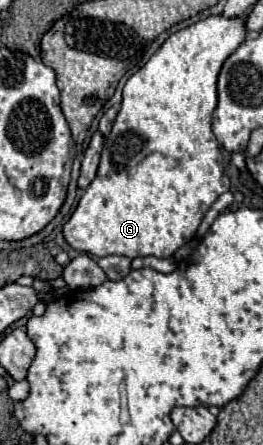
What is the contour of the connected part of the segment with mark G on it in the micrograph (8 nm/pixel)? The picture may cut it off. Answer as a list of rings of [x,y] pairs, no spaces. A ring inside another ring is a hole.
[[[209,16],[205,20],[199,20],[197,24],[189,26],[189,28],[183,28],[179,32],[175,32],[173,36],[169,36],[165,40],[165,44],[149,58],[149,62],[139,68],[123,86],[123,102],[121,102],[121,110],[113,122],[113,130],[109,134],[109,138],[105,138],[105,146],[103,146],[103,152],[101,152],[101,164],[99,164],[99,170],[97,170],[97,176],[95,180],[89,184],[89,188],[85,190],[85,194],[81,196],[75,212],[71,214],[71,218],[63,224],[63,234],[65,234],[65,240],[69,242],[71,248],[79,250],[79,252],[85,252],[85,254],[91,254],[95,258],[101,258],[101,256],[109,256],[109,254],[121,254],[121,256],[127,256],[127,258],[137,258],[137,256],[157,256],[157,258],[171,258],[175,254],[177,248],[181,248],[185,242],[189,242],[205,212],[211,208],[211,204],[223,194],[229,190],[229,178],[225,176],[223,172],[223,158],[221,158],[221,146],[219,142],[215,140],[213,132],[211,132],[211,114],[217,106],[217,76],[219,76],[219,70],[223,66],[223,62],[227,60],[227,56],[231,56],[243,42],[245,42],[245,22],[241,18],[223,18],[223,16]]]

